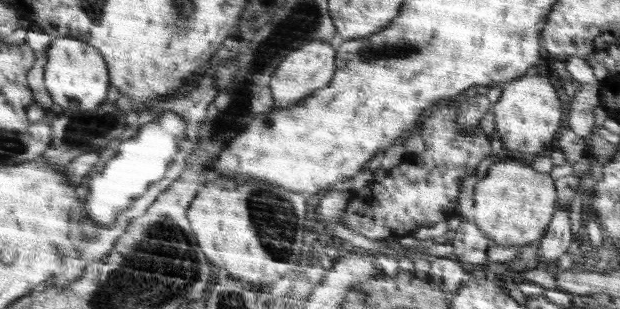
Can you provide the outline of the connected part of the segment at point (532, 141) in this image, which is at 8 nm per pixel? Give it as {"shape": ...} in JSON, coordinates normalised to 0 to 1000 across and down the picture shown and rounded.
{"shape":[[[865,239],[844,243],[811,278],[808,314],[792,346],[798,388],[797,424],[805,430],[810,466],[821,482],[821,508],[858,521],[863,505],[885,495],[898,469],[905,398],[911,398],[915,317],[906,285],[898,288],[885,252]]]}

